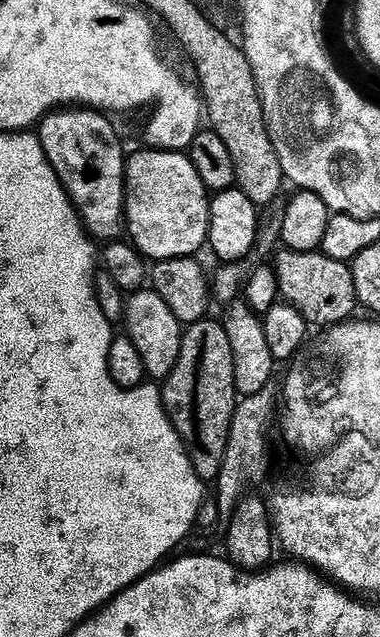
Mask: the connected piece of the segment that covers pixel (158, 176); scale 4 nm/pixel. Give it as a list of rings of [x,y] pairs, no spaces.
[[[144,149],[145,151],[137,151],[128,156],[125,165],[125,227],[127,228],[128,238],[131,240],[132,246],[136,247],[138,252],[146,260],[158,261],[164,259],[177,259],[196,256],[196,251],[200,247],[206,246],[209,237],[209,205],[211,202],[210,192],[203,185],[203,181],[199,177],[199,173],[195,173],[195,165],[189,159],[188,154],[179,151],[166,151],[158,149]]]

